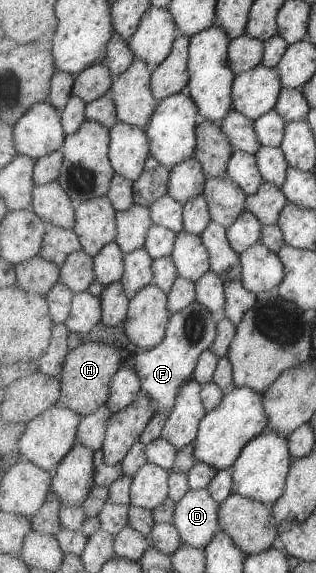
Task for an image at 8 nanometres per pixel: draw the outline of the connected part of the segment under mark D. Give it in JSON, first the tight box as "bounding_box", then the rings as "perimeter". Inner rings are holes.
{"bounding_box":[174,488,223,549],"perimeter":[[[208,488],[191,490],[177,502],[174,524],[184,544],[205,549],[218,533],[223,532],[219,508]]]}

